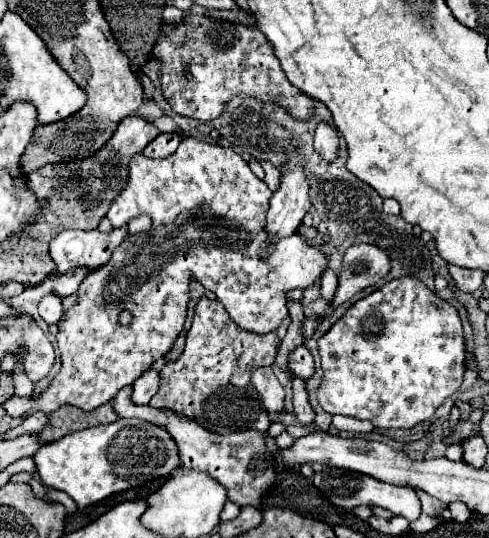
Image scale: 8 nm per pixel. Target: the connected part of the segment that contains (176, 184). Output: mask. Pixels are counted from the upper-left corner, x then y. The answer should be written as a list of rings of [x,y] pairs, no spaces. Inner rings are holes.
[[[186,136],[182,138],[178,150],[168,156],[168,158],[160,158],[160,160],[154,160],[154,158],[146,158],[144,154],[136,154],[130,164],[128,164],[128,182],[126,182],[126,188],[114,198],[110,210],[108,210],[108,218],[112,222],[112,226],[126,226],[130,222],[130,218],[138,216],[138,214],[148,214],[152,218],[152,230],[146,232],[146,234],[134,234],[130,236],[126,242],[122,242],[112,258],[98,270],[92,270],[80,284],[80,288],[76,290],[76,294],[68,296],[68,298],[62,298],[62,306],[64,306],[64,316],[58,324],[60,332],[56,334],[56,340],[58,340],[58,348],[60,348],[60,354],[62,354],[62,368],[60,372],[56,374],[56,378],[52,380],[52,384],[48,386],[48,390],[36,400],[34,396],[32,398],[20,398],[20,396],[10,396],[6,402],[4,402],[4,412],[12,418],[20,418],[24,416],[32,406],[36,406],[38,410],[50,414],[54,410],[58,410],[60,406],[68,404],[68,406],[76,406],[84,412],[92,412],[96,410],[98,406],[110,402],[116,392],[124,386],[130,386],[134,384],[136,378],[140,378],[140,374],[144,374],[144,370],[148,370],[158,358],[162,358],[174,344],[174,340],[178,338],[178,334],[182,332],[182,326],[184,326],[184,318],[186,318],[186,302],[190,298],[188,294],[188,286],[190,286],[190,278],[198,280],[204,288],[211,290],[218,296],[218,300],[226,306],[228,314],[232,316],[232,320],[244,328],[244,330],[252,330],[256,334],[266,334],[266,332],[272,332],[280,326],[280,322],[286,318],[286,292],[294,290],[294,288],[308,288],[316,278],[320,278],[320,274],[326,270],[326,258],[320,250],[308,246],[300,236],[288,236],[288,238],[280,238],[274,242],[274,246],[270,244],[270,236],[266,234],[266,212],[268,212],[268,202],[270,202],[270,188],[266,186],[266,182],[258,180],[252,170],[248,168],[248,162],[244,162],[244,158],[240,154],[236,154],[232,148],[224,148],[224,146],[218,146],[218,144],[208,144],[204,140],[198,140],[194,136]],[[122,310],[128,310],[132,314],[132,322],[128,326],[120,324],[120,312]]]

